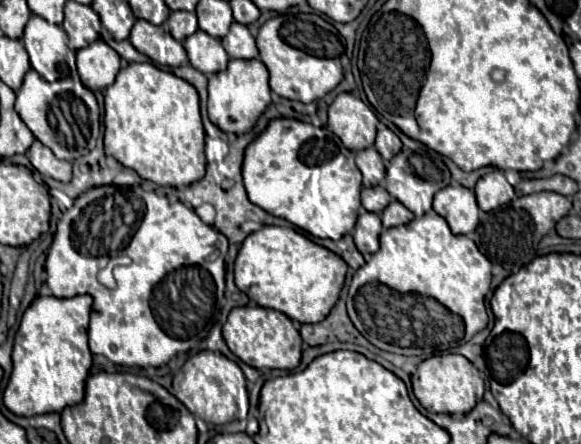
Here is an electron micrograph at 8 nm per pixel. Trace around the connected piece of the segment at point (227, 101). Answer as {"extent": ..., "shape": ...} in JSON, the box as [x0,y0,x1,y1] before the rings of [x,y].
{"extent":[207,59,271,133],"shape":[[[231,59],[225,71],[213,73],[208,77],[207,110],[213,125],[225,133],[247,133],[253,129],[257,117],[271,103],[267,67],[259,59]]]}

